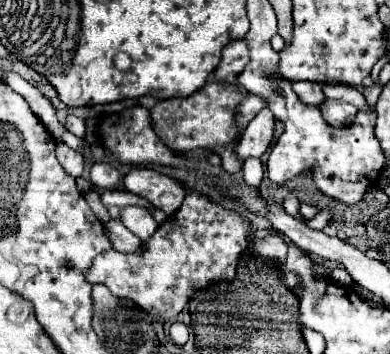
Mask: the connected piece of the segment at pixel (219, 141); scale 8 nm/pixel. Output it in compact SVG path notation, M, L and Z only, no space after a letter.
M207 81L199 91L189 97L175 97L159 101L151 109L153 127L159 139L177 153L187 153L199 147L227 147L239 135L237 109L249 93L235 83Z

